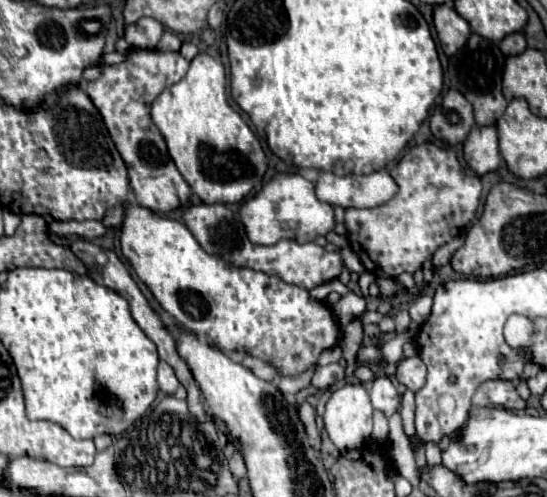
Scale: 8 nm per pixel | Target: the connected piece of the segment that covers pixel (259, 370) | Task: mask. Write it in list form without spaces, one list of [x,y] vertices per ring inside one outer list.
[[[243,357],[243,361],[241,361],[245,367],[249,367],[257,377],[261,377],[261,379],[265,379],[265,381],[273,381],[273,377],[277,375],[277,371],[271,367],[271,365],[267,365],[267,363],[263,363],[263,361],[259,361],[259,359],[253,359],[253,357]]]

